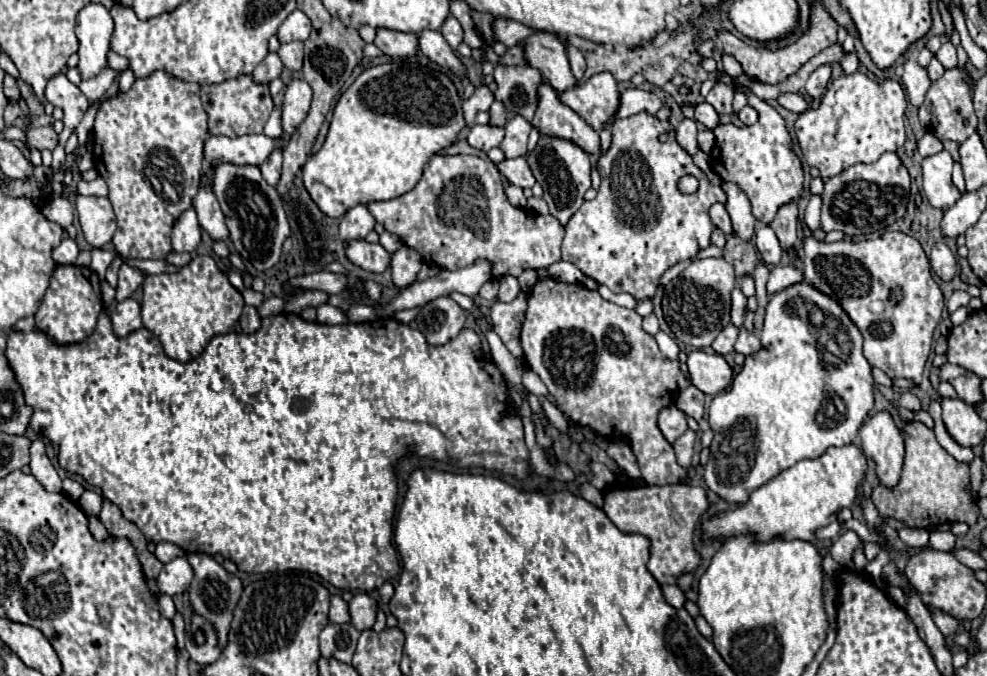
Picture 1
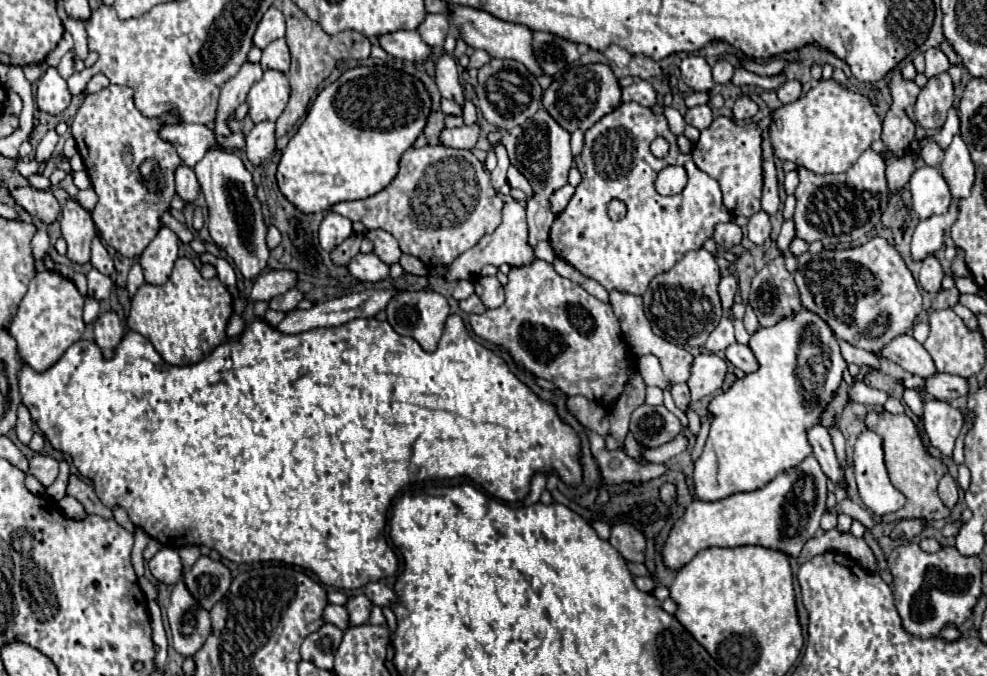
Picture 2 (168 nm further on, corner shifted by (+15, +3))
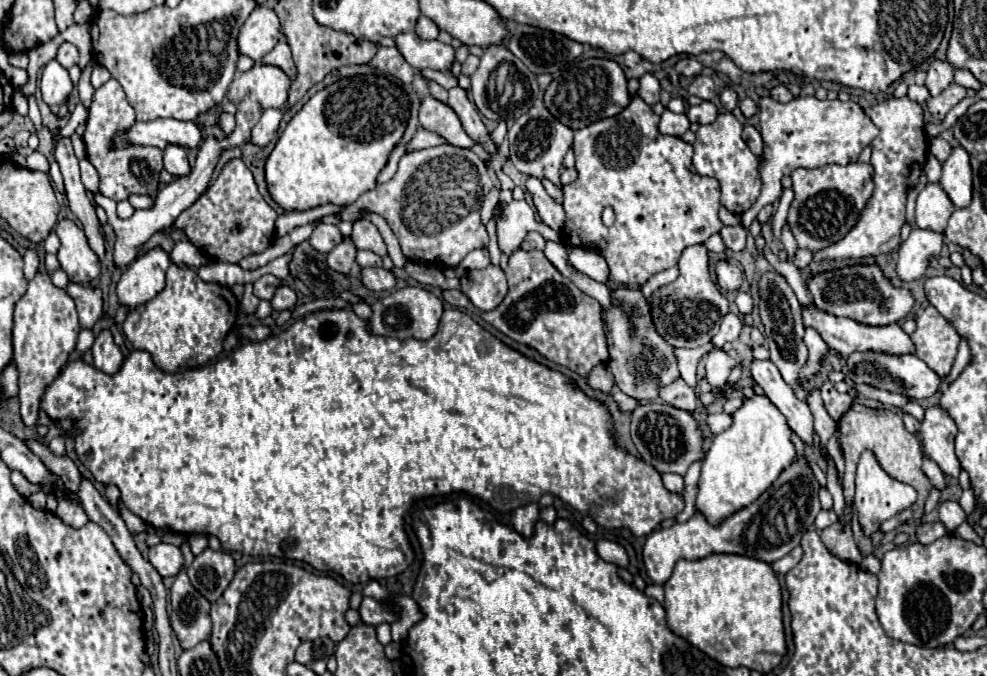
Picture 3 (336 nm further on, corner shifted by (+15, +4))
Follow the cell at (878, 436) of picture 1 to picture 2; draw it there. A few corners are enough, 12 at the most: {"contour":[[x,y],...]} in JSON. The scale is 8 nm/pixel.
{"contour":[[864,429],[854,475],[874,515],[904,507],[884,465],[882,437]]}

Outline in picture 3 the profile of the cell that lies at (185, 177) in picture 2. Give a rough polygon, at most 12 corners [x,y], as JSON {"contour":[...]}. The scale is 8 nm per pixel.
{"contour":[[168,144],[162,150],[164,170],[188,174],[186,148]]}

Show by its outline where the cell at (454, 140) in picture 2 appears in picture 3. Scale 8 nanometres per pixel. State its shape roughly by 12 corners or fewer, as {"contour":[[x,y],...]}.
{"contour":[[420,128],[406,144],[406,154],[444,144],[444,138]]}

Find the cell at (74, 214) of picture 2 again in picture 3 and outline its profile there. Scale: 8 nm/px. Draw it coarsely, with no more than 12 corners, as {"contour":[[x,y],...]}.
{"contour":[[72,220],[54,228],[58,262],[74,284],[100,276],[100,260]]}

